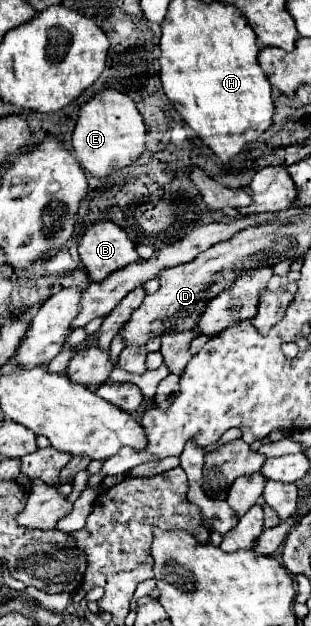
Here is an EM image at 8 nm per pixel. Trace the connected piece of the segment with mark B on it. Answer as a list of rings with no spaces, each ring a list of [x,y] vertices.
[[[109,221],[87,227],[79,243],[79,257],[95,283],[101,283],[113,271],[123,269],[129,263],[141,261],[127,233]]]

